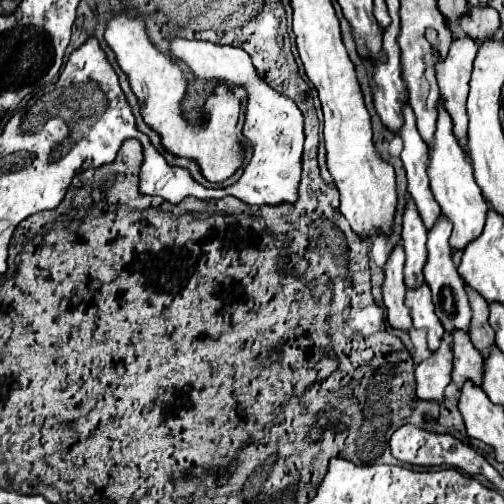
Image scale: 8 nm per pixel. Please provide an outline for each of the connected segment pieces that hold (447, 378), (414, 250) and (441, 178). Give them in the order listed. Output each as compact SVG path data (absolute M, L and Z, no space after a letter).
M445 334L439 352L433 352L431 358L421 362L415 368L417 378L417 396L421 400L445 400L445 386L451 382L453 370L453 340Z
M413 200L407 202L403 216L403 248L405 248L405 284L407 288L423 286L423 268L427 262L427 228L415 212Z
M439 100L439 120L437 120L437 132L435 132L435 142L433 148L429 150L429 178L431 178L431 190L435 194L435 200L441 206L441 212L449 218L453 224L453 234L451 234L451 246L455 250L467 248L479 234L483 232L485 226L485 216L487 216L487 200L481 194L481 188L477 186L473 178L473 168L471 162L467 160L467 154L463 148L459 148L453 132L451 132L451 118L443 110L443 100Z

